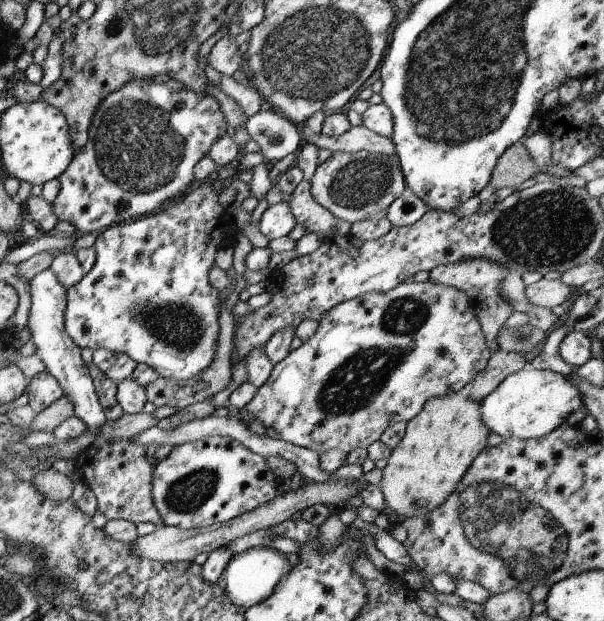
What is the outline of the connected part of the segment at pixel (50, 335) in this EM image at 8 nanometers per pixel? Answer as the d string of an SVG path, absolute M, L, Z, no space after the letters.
M50 269L35 274L29 280L30 306L27 327L30 339L35 344L35 355L44 363L45 371L51 374L60 385L63 395L73 408L73 416L79 418L85 430L97 433L107 421L100 403L97 402L94 385L87 366L79 354L79 348L69 339L63 327L65 292L67 290L50 272Z

